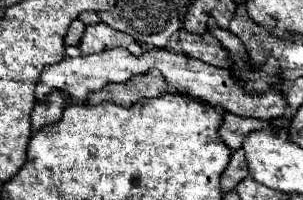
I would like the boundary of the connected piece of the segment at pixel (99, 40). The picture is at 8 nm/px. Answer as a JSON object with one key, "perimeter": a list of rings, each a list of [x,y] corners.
{"perimeter":[[[106,23],[88,25],[86,31],[84,31],[84,35],[82,35],[82,39],[80,39],[80,45],[78,45],[78,49],[84,55],[102,53],[104,49],[110,49],[110,47],[124,47],[132,55],[140,55],[142,53],[140,45],[130,35],[124,35],[124,33],[108,27]]]}

